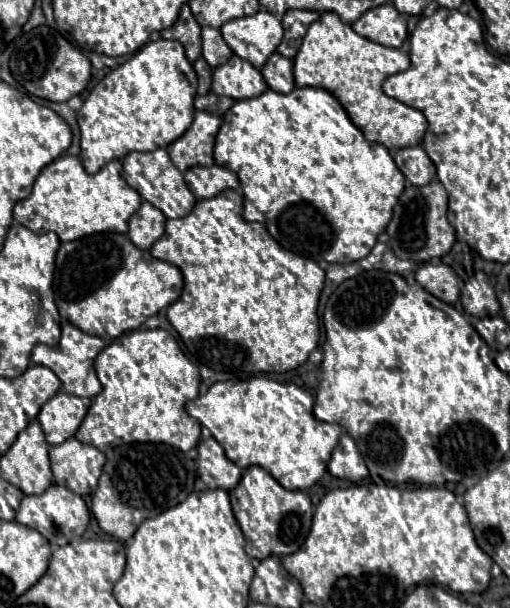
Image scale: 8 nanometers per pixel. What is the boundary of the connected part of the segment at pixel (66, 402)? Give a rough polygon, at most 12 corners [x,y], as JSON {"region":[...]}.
{"region":[[58,392],[38,414],[48,444],[72,438],[88,398]]}

